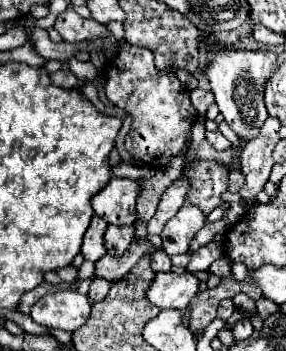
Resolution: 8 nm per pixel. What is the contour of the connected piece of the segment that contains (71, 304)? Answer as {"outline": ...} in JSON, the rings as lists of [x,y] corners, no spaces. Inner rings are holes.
{"outline":[[[75,291],[51,293],[49,297],[41,297],[37,305],[31,309],[31,317],[35,323],[41,323],[51,329],[77,331],[91,313],[91,301],[87,295]]]}

